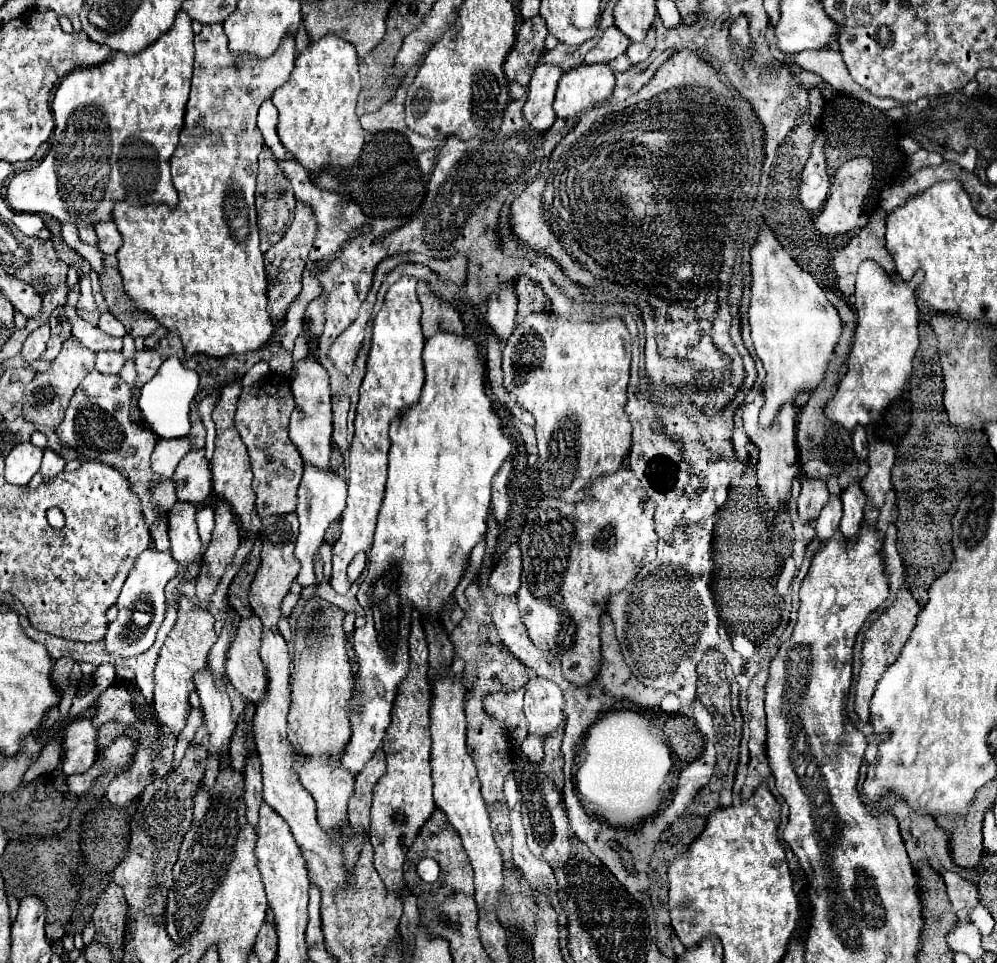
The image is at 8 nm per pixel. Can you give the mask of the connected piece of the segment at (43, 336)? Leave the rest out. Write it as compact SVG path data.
M41 325L37 327L23 343L23 349L21 349L21 355L27 359L27 361L33 361L37 357L43 355L43 351L47 349L47 341L49 341L49 325Z

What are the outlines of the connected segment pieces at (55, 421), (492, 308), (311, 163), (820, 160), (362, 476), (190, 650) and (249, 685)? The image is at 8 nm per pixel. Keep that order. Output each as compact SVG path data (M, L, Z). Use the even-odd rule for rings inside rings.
M73 337L65 341L61 353L57 355L53 367L49 371L37 373L35 379L25 387L25 397L23 397L23 419L35 425L45 425L51 429L57 429L57 425L63 421L65 409L79 387L79 383L87 377L87 373L95 367L95 353L81 347Z
M501 285L501 289L487 303L485 323L495 333L495 337L505 343L515 331L515 313L517 313L517 293L515 285Z
M335 35L309 43L297 57L295 69L285 85L273 95L273 105L279 111L279 139L293 159L311 175L325 169L349 169L359 159L365 131L355 113L355 101L361 91L359 65L355 47Z
M817 133L817 141L813 145L813 153L803 169L801 185L799 185L799 199L803 207L809 211L821 209L829 197L831 179L827 175L827 165L823 157L823 137Z
M401 277L397 283L393 283L385 295L383 309L373 321L373 341L367 357L367 375L361 385L361 397L355 417L355 437L349 449L347 509L341 515L341 537L333 545L331 587L339 595L345 595L351 587L351 583L347 581L347 565L357 553L365 553L373 545L377 513L381 509L387 479L389 425L401 411L413 407L419 401L425 383L421 361L425 337L419 325L421 305L417 301L415 285L417 281L413 277Z
M187 597L179 601L179 619L169 633L155 667L155 699L153 711L157 719L167 725L173 735L179 735L185 727L185 719L189 717L189 693L195 689L195 675L207 665L207 651L217 641L217 633L213 629L213 615L201 607L195 607Z
M259 617L241 619L235 641L227 653L227 679L251 703L259 703L267 693L267 669L259 657L263 625Z

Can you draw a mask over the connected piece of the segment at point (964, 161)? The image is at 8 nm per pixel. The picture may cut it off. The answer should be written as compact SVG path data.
M945 149L943 159L961 165L965 171L973 171L975 169L975 161L977 161L977 153L973 149L967 149L965 153L951 153L949 149Z

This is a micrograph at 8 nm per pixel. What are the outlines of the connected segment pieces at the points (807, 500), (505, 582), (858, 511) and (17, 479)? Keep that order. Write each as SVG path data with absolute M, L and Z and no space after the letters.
M801 481L801 495L797 499L797 513L803 521L815 521L829 499L827 485L823 481Z
M513 543L507 553L499 559L499 565L487 579L487 587L497 595L515 595L521 579L521 551L519 545Z
M853 483L851 487L847 487L841 493L841 501L843 501L843 519L841 519L841 533L847 539L853 539L859 529L861 529L861 521L863 521L863 507L865 507L865 493L861 491L859 483Z
M19 443L5 457L5 479L13 485L27 485L41 467L43 451L31 443Z

